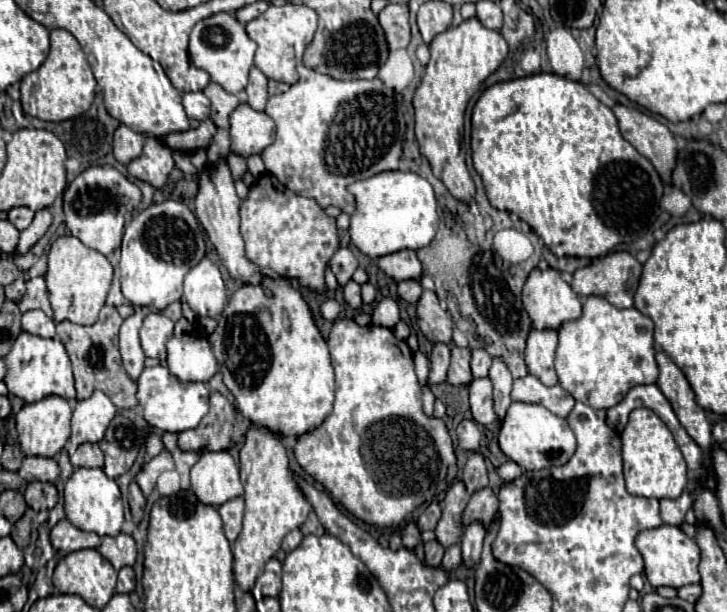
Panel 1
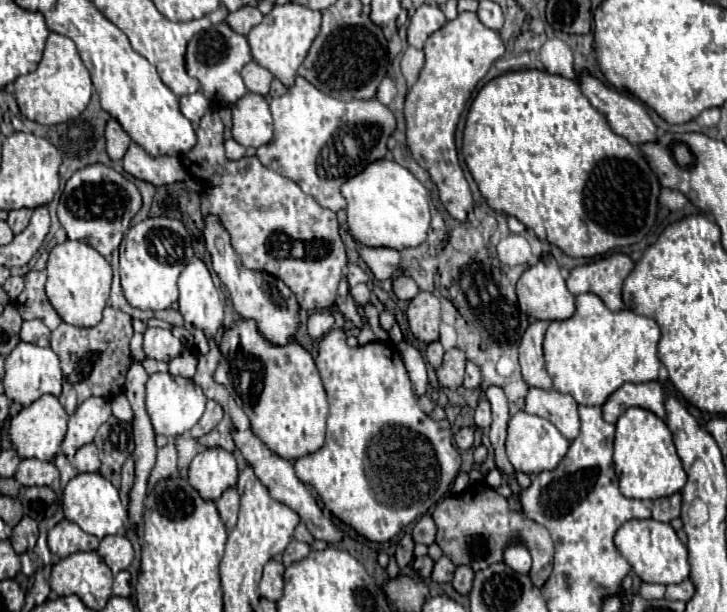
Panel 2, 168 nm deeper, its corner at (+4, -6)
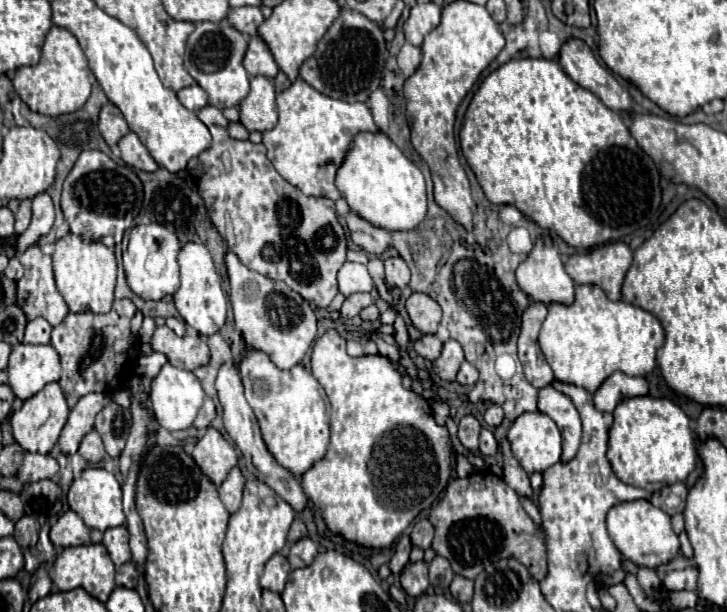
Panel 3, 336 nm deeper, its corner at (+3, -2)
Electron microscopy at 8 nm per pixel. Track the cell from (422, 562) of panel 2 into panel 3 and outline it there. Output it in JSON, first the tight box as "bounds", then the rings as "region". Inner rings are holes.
{"bounds":[400,560,428,596],"region":[[[424,560],[408,564],[402,570],[400,584],[408,596],[420,596],[422,592],[426,592],[426,588],[428,588],[428,564]]]}

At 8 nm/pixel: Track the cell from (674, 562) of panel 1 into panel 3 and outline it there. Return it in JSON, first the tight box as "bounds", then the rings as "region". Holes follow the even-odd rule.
{"bounds":[606,500,680,568],"region":[[[634,500],[632,504],[618,504],[608,512],[606,518],[608,534],[616,548],[622,552],[624,558],[632,560],[638,566],[644,568],[658,568],[662,564],[668,564],[680,554],[680,542],[676,532],[672,530],[670,516],[662,512],[660,508],[652,506],[648,500]]]}

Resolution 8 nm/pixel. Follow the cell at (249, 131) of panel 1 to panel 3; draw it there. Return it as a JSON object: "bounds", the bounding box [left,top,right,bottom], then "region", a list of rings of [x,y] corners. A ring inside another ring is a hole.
{"bounds":[240,76,278,132],"region":[[[264,76],[250,78],[250,92],[240,102],[240,122],[248,132],[272,130],[278,122],[274,84]]]}

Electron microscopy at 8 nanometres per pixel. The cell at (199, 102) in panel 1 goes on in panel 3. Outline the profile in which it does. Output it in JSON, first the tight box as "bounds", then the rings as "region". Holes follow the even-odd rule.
{"bounds":[178,84,208,112],"region":[[[198,84],[188,86],[188,88],[182,88],[182,90],[178,92],[178,100],[180,100],[188,110],[192,110],[192,112],[198,112],[198,110],[202,110],[204,106],[208,106],[208,94],[206,94]]]}

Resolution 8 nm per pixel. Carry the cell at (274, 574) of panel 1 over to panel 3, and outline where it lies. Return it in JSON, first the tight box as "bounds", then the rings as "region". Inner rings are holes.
{"bounds":[260,554,290,594],"region":[[[274,554],[264,566],[264,574],[260,578],[260,586],[270,590],[270,592],[278,592],[280,594],[284,590],[288,574],[290,574],[290,564],[288,564],[286,556]]]}

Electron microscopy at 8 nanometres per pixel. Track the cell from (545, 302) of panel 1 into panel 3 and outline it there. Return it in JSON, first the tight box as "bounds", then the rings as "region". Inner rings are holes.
{"bounds":[516,240,574,306],"region":[[[538,240],[534,244],[534,250],[518,266],[518,270],[516,270],[516,282],[528,294],[528,298],[532,302],[542,302],[546,306],[552,304],[552,302],[558,302],[558,304],[568,306],[574,300],[574,280],[566,274],[558,250],[554,246],[544,246],[542,240]]]}

